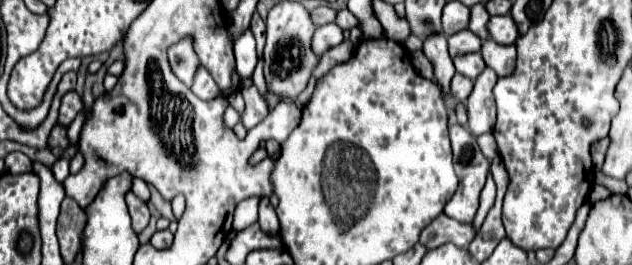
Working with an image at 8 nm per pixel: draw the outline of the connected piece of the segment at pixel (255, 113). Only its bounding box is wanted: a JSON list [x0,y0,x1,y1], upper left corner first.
[241,87,269,129]

